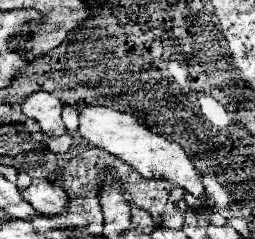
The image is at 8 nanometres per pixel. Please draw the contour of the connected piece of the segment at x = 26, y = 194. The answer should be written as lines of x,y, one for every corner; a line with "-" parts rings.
36,178
30,182
28,188
20,190
20,192
22,192
22,198
26,202
30,202
34,206
34,210
44,216
56,216
68,204
68,196
62,190
62,186
58,186
50,178

